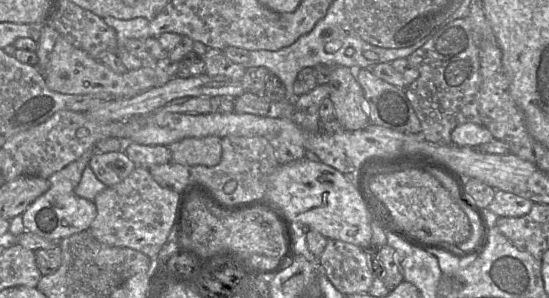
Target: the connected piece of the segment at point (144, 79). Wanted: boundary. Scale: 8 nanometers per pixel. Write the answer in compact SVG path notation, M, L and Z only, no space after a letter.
M59 35L50 54L43 77L52 91L71 95L108 94L114 99L129 99L157 87L153 65L143 64L135 70L116 73L99 59L92 58L85 51L76 48Z

